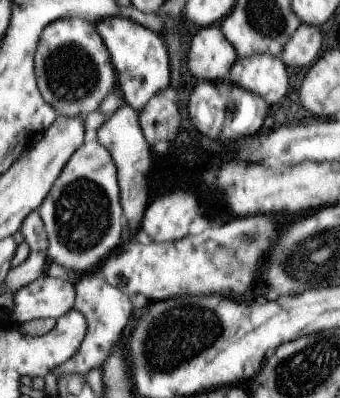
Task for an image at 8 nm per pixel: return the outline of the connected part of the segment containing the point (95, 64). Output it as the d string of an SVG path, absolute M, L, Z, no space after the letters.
M63 17L57 21L51 21L43 27L34 54L33 61L35 82L43 101L49 105L58 116L84 118L89 113L98 109L103 98L110 93L116 85L115 71L109 61L109 53L97 35L94 25L85 19Z

